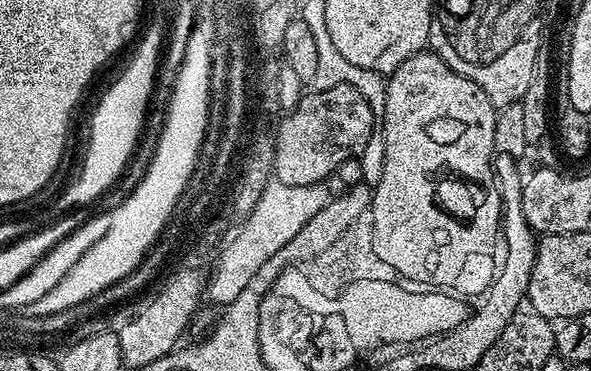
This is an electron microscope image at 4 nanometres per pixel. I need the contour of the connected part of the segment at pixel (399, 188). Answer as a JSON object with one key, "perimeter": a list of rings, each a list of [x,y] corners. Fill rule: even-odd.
{"perimeter":[[[428,49],[402,61],[402,65],[387,76],[386,86],[388,92],[382,112],[384,182],[376,197],[375,215],[370,219],[376,227],[376,251],[405,275],[450,283],[458,279],[464,257],[488,251],[493,235],[502,227],[500,188],[493,167],[497,108],[474,81],[450,69],[446,61]]]}

